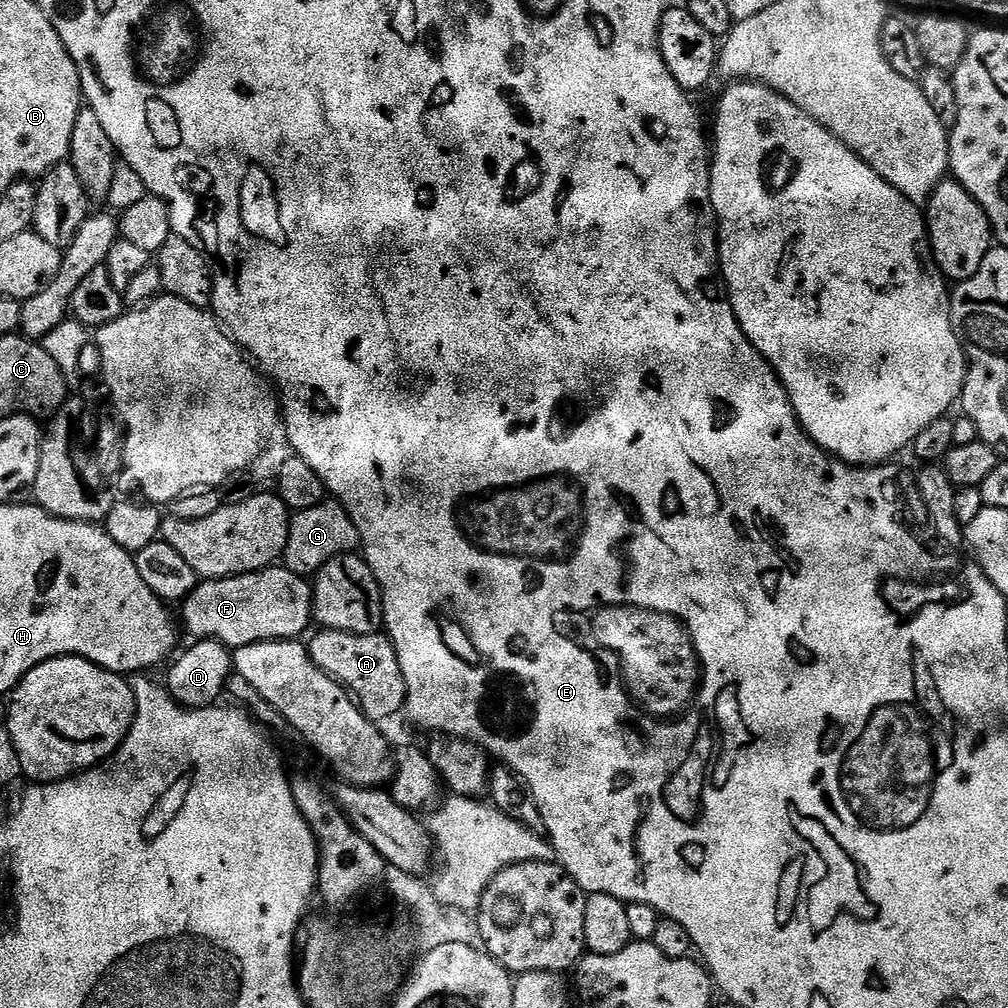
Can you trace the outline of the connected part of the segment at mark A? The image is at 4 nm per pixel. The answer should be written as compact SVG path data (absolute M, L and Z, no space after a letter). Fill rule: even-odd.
M329 628L317 631L317 636L312 641L307 641L306 647L312 655L312 660L322 671L332 680L341 684L349 696L360 705L360 709L372 720L385 722L391 716L396 716L405 711L408 691L406 690L407 680L402 674L402 666L398 662L396 647L391 639L384 634L350 634L349 632L339 632Z

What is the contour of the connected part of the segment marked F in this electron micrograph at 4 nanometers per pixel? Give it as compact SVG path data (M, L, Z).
M269 566L259 572L242 572L239 576L225 576L222 580L204 580L182 601L182 628L196 640L217 640L233 650L267 640L295 640L303 637L308 623L314 620L312 606L313 585L305 577L294 574L283 566Z

